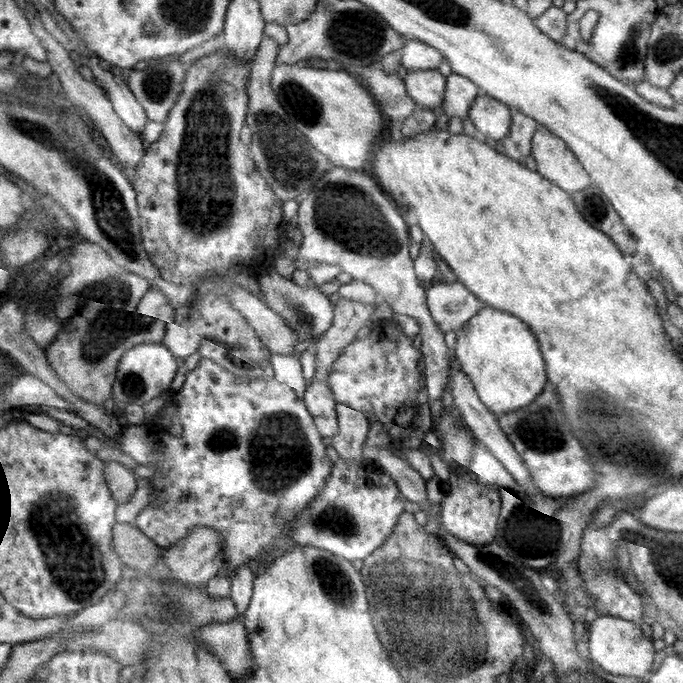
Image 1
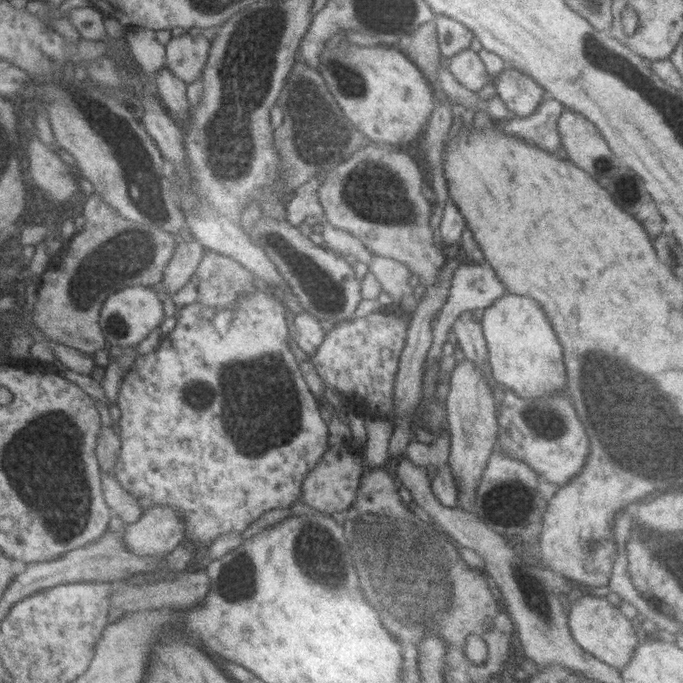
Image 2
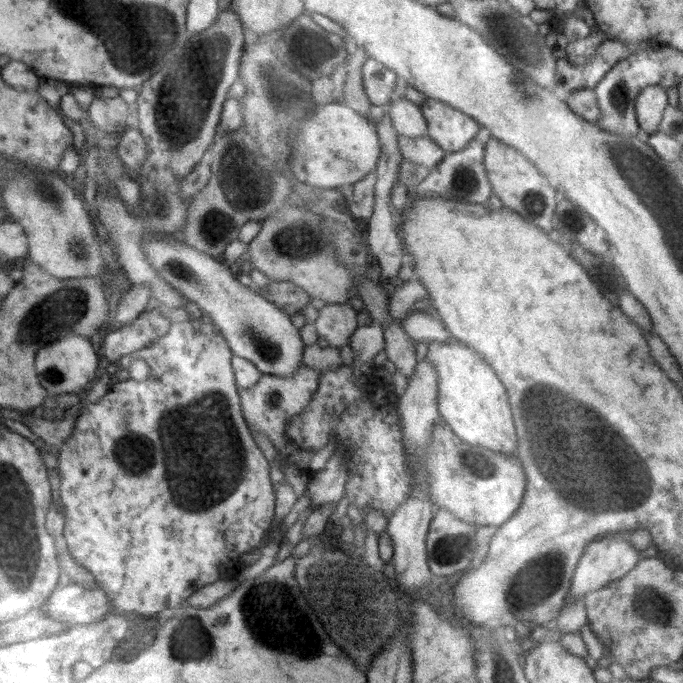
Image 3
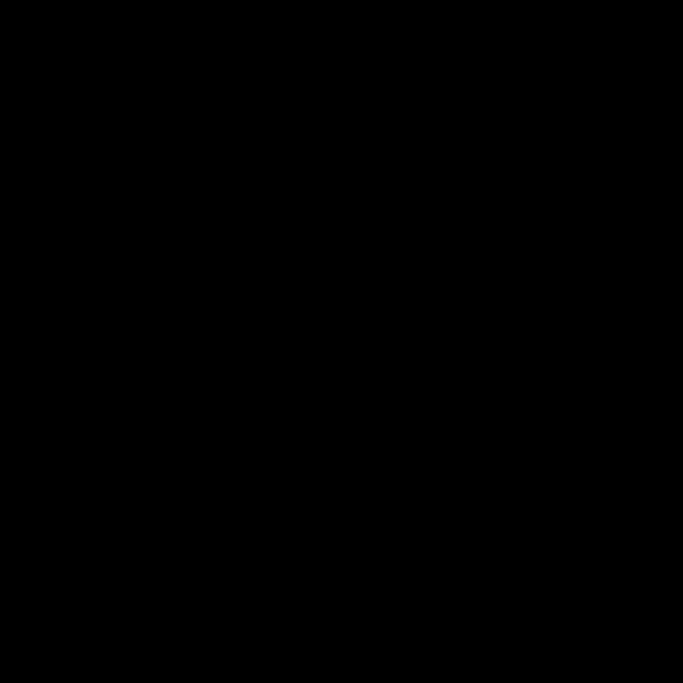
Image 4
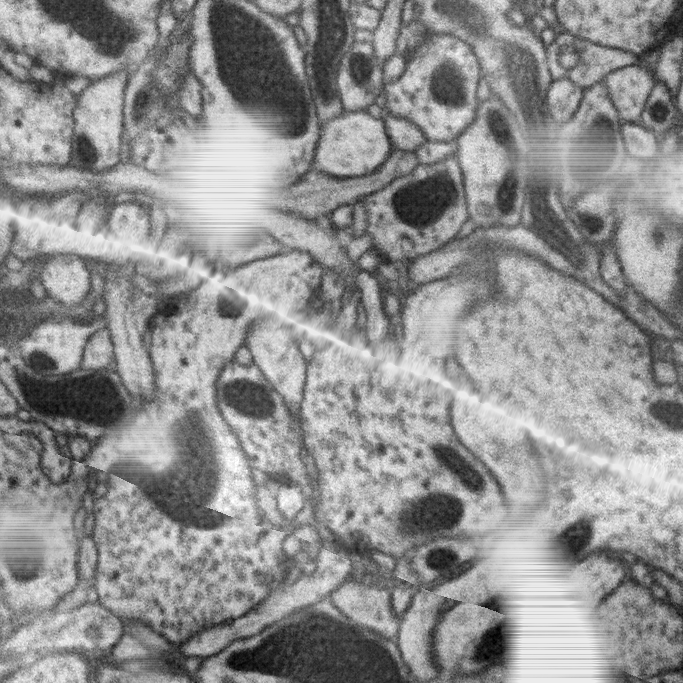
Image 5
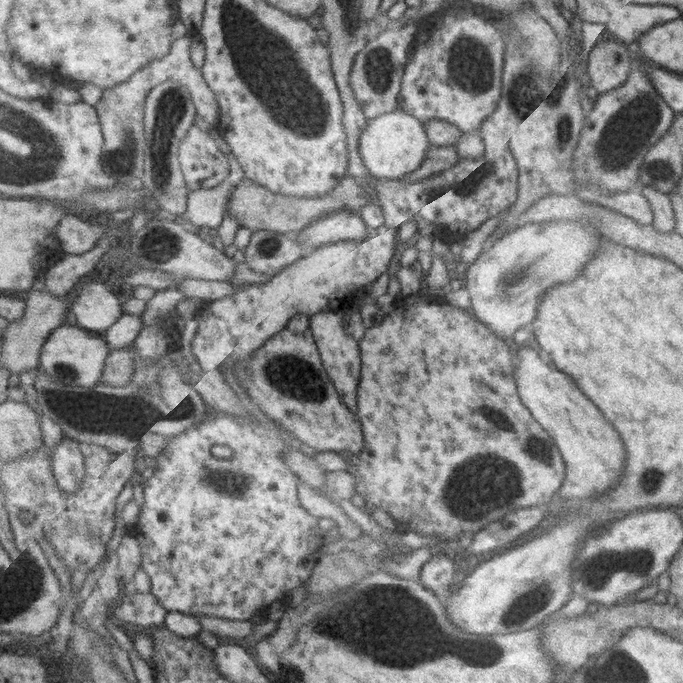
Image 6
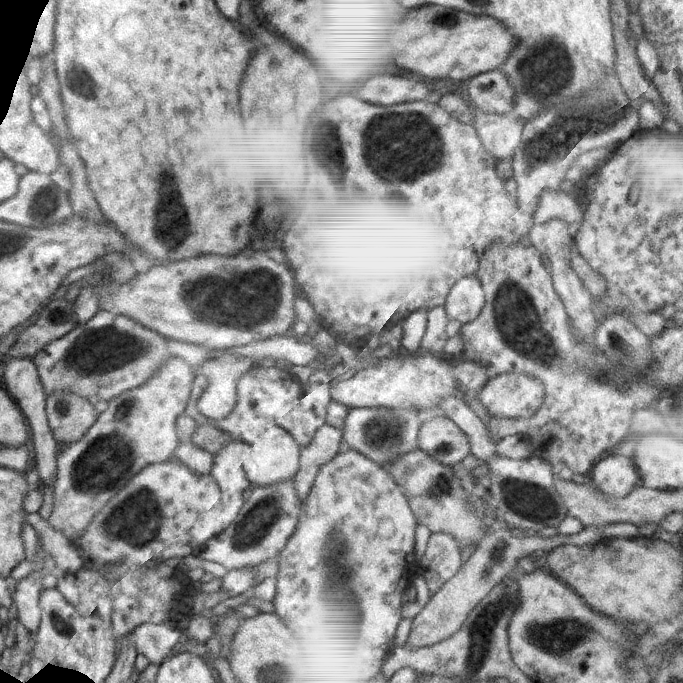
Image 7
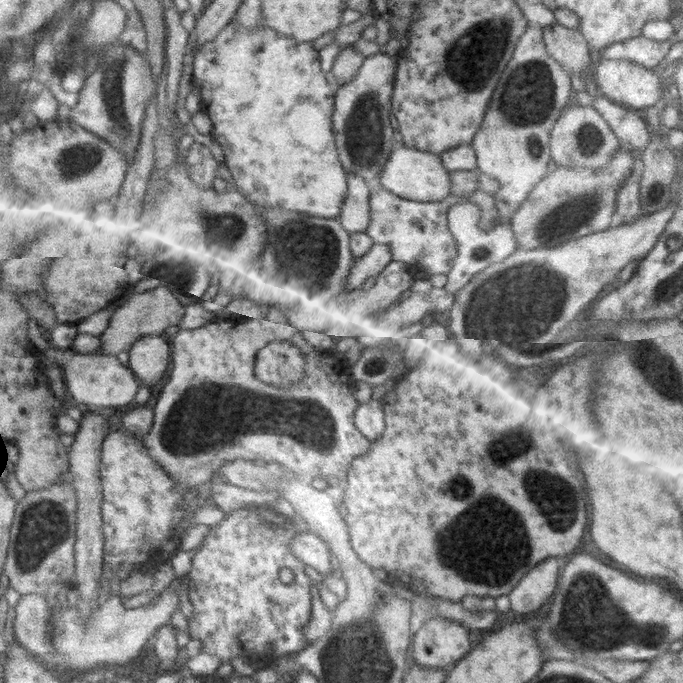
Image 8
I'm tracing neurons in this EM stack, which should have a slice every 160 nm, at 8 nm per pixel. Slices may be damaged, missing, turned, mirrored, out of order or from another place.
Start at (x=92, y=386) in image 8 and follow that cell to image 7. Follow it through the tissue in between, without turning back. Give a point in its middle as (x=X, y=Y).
(x=664, y=462)

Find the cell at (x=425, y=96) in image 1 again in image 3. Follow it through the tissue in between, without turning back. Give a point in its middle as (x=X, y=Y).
(x=406, y=118)

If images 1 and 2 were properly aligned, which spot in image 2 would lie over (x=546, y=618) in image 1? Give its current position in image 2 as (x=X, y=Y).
(x=521, y=583)

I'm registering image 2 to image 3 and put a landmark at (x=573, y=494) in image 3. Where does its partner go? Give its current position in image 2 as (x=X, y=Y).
(x=629, y=461)

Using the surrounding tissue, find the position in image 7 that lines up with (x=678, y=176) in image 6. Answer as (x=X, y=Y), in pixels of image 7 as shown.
(x=60, y=303)

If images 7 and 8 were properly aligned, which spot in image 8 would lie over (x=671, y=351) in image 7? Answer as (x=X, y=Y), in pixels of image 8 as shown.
(x=164, y=483)

